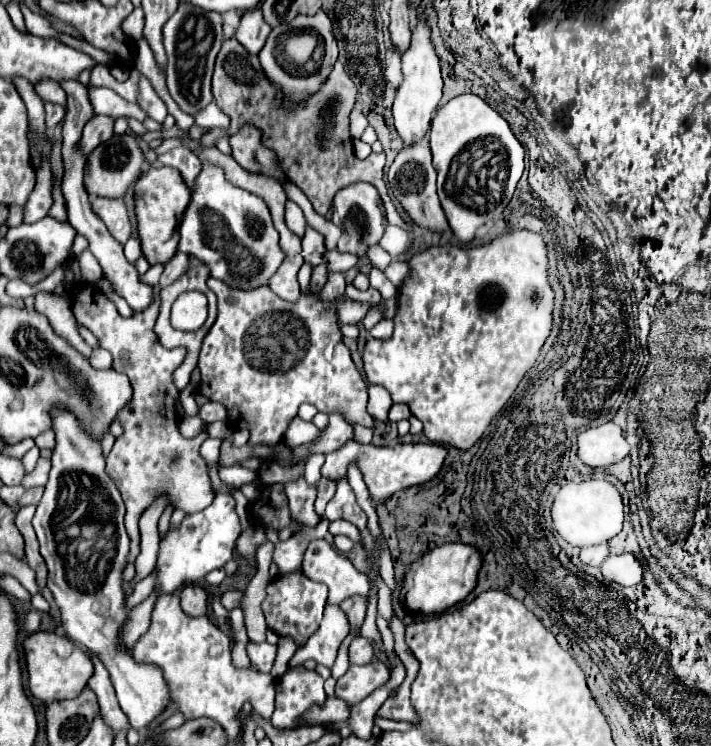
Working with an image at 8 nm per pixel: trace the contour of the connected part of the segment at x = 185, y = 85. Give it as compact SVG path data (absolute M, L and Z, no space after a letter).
M185 1L179 3L175 15L163 27L165 49L167 49L167 87L175 103L189 115L199 113L209 103L213 103L211 91L211 75L213 63L223 43L223 29L221 29L221 15L215 11L207 11L195 7L193 3Z

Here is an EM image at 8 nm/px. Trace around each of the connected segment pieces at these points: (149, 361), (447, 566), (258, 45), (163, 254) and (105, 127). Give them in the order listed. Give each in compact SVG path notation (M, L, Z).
M83 285L79 289L73 291L73 301L71 301L71 309L73 309L73 315L77 319L79 325L87 327L101 343L103 349L107 349L111 355L113 355L113 369L127 375L129 381L131 381L131 387L133 387L133 397L131 401L119 411L117 419L121 421L123 425L123 435L115 441L111 453L107 455L107 473L109 477L115 481L115 485L119 487L121 491L121 497L125 507L127 507L127 513L124 516L124 524L127 527L127 535L131 539L131 561L137 557L139 553L139 541L141 541L141 531L139 531L139 517L147 511L147 507L153 505L153 501L157 497L165 497L167 499L167 507L173 507L173 509L181 509L185 511L185 515L193 515L193 513L199 513L203 511L205 507L209 507L213 503L213 497L215 497L215 491L211 487L211 481L209 481L209 467L207 467L207 461L201 457L199 453L199 447L201 443L209 437L207 431L205 433L199 433L197 437L183 437L179 427L177 427L177 413L175 413L175 401L179 399L179 389L175 387L173 383L173 371L183 363L185 359L185 351L183 347L177 347L177 349L165 349L155 331L153 331L153 325L155 325L155 319L159 315L159 285L155 287L155 303L143 311L143 313L137 313L137 319L123 319L119 315L119 311L115 309L115 305L107 299L107 295L97 287L89 287L85 289Z
M447 543L435 547L409 567L401 589L401 599L405 599L409 611L421 611L425 615L447 611L449 607L465 601L467 595L477 587L481 567L483 567L483 555L475 545Z
M253 9L253 11L245 11L245 13L243 13L235 37L237 37L237 41L239 41L249 53L257 55L257 53L263 49L269 31L271 31L271 27L267 27L267 23L263 21L261 11L259 11L259 9Z
M151 167L143 173L135 187L135 211L139 223L139 241L145 259L151 265L165 265L173 259L179 245L179 225L185 209L191 203L191 191L183 181L181 173L173 167Z
M107 115L91 117L83 129L81 151L85 155L89 155L89 151L95 149L99 143L111 139L113 137L113 123L115 123L115 117L107 117Z

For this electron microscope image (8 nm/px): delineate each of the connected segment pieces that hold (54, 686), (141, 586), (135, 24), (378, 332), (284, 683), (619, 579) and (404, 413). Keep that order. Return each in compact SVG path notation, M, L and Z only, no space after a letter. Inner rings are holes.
M37 631L23 643L25 661L29 671L29 689L33 697L41 699L43 703L61 701L61 699L75 699L93 677L93 661L91 657L71 643L65 635Z
M153 571L145 579L138 582L134 587L133 593L127 597L125 607L127 607L127 609L132 609L146 599L155 585L155 579L156 573Z
M137 7L133 12L123 21L121 28L129 35L131 39L141 39L143 37L144 28L144 12L141 7Z
M381 321L369 333L371 333L371 337L377 337L377 339L389 339L393 335L393 323L391 321Z
M303 667L289 669L275 683L275 711L271 723L275 727L291 727L303 711L313 703L325 701L323 677L319 673L307 673Z
M623 553L623 555L609 557L603 563L601 571L603 571L603 577L607 577L623 587L631 587L631 585L641 583L645 567L633 553Z
M393 405L393 409L389 411L389 421L397 423L401 419L409 419L411 417L411 411L407 405Z

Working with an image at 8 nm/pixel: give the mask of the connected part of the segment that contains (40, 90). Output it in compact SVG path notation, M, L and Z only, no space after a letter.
M45 78L35 84L36 93L43 99L44 102L57 103L66 107L66 93L61 88L60 84L52 79Z

